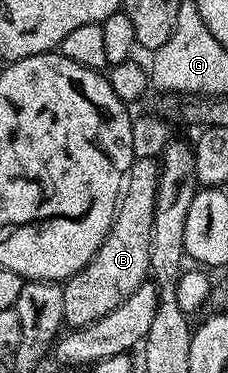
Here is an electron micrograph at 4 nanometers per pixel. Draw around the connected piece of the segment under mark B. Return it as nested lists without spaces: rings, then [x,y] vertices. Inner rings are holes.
[[[133,157],[130,168],[124,177],[120,189],[120,201],[116,203],[116,219],[112,222],[106,240],[98,248],[88,265],[80,269],[74,277],[63,283],[64,288],[64,321],[69,327],[79,328],[88,326],[94,320],[106,316],[130,292],[134,292],[145,282],[150,274],[150,232],[154,228],[154,204],[156,203],[156,189],[160,179],[160,163],[156,158]]]

